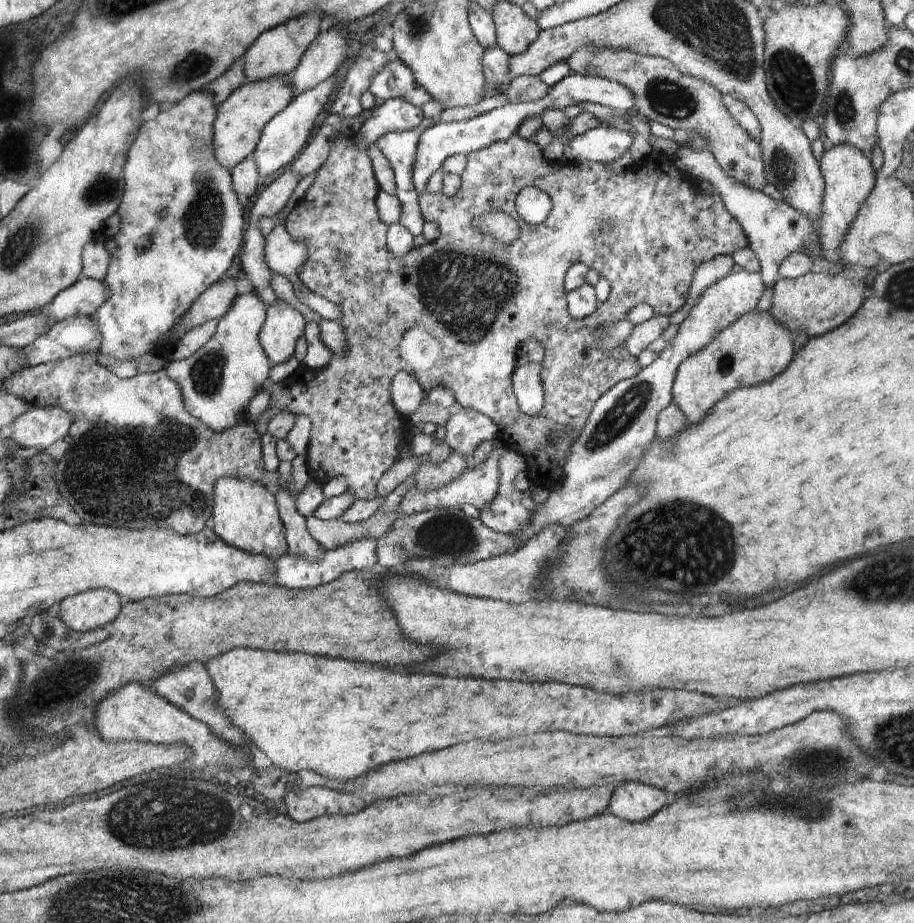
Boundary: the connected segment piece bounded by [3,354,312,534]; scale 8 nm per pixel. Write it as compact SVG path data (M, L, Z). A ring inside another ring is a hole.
M78 354L68 359L24 367L3 382L3 392L23 399L31 407L57 407L70 414L73 419L69 429L72 442L58 460L54 478L58 480L62 498L84 524L134 530L170 526L178 534L196 534L206 528L206 522L213 516L214 486L218 478L249 477L274 492L275 488L284 488L293 499L298 498L306 482L312 480L305 456L297 455L292 462L293 470L288 482L280 486L280 474L264 470L261 437L247 412L242 414L237 425L216 433L188 414L180 386L167 376L164 369L122 379L101 366L94 354ZM100 390L166 390L166 406L172 406L170 414L174 410L176 420L162 420L156 428L114 428L96 418Z

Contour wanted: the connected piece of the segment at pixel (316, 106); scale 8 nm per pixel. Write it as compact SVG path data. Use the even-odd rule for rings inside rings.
M332 76L319 86L301 93L275 118L272 118L267 126L264 126L260 141L252 155L261 181L267 179L274 172L278 172L280 168L284 168L300 155L302 149L305 148L304 144L310 142L316 122L326 113L329 98L334 92L336 84Z

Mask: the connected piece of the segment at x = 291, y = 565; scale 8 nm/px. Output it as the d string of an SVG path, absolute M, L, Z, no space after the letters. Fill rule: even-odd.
M364 536L360 540L352 540L346 546L338 546L334 550L324 548L320 560L316 560L316 562L312 562L312 560L308 562L306 558L296 558L296 556L290 556L286 553L273 560L274 566L276 566L276 576L274 576L274 580L270 580L270 584L294 590L304 590L328 584L328 582L332 582L350 571L377 569L378 554L376 554L376 548L378 548L378 540L372 536Z

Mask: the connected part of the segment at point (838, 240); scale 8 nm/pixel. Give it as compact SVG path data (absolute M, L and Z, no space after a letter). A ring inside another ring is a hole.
M847 143L826 150L819 160L819 168L825 185L821 201L819 244L823 248L825 259L843 269L844 266L839 264L837 251L862 204L875 186L875 170L868 155Z

